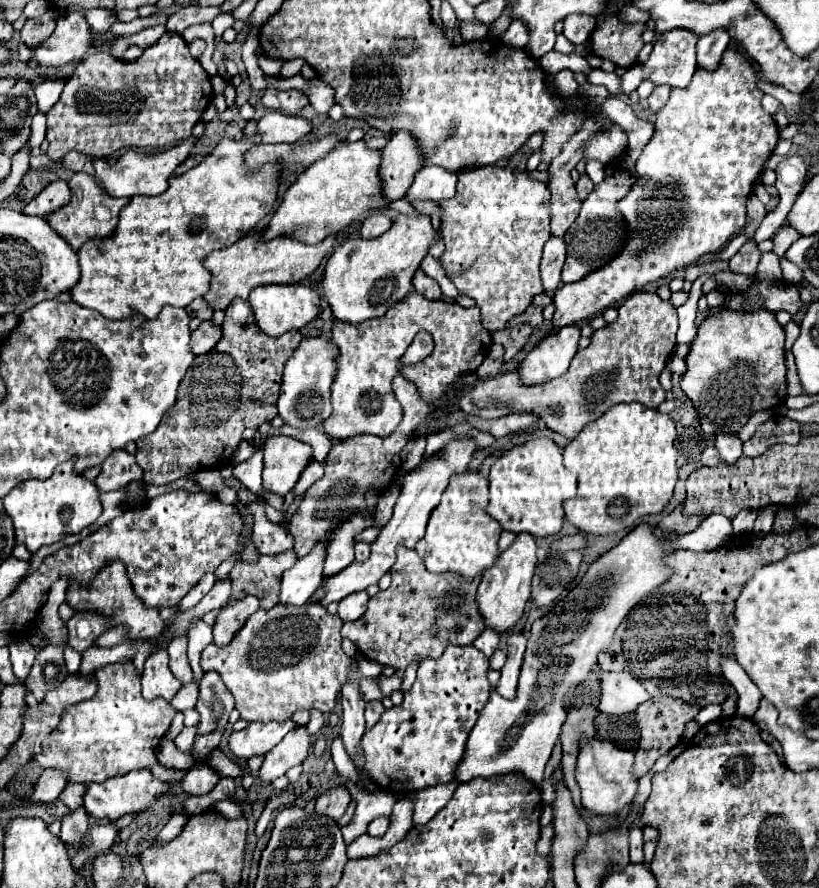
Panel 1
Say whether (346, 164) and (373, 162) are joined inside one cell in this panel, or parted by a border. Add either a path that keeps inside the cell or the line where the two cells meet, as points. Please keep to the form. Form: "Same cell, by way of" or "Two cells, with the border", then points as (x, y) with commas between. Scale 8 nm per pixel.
Same cell, by way of (360, 164)

